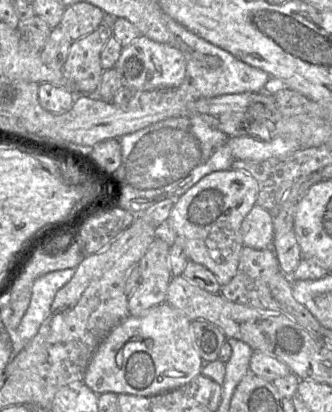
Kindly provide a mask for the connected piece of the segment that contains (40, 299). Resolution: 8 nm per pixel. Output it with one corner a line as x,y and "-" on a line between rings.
65,269
47,273
37,278
31,287
29,306
16,329
24,344
27,344
38,332
48,317
56,293
67,284
75,274
75,269

